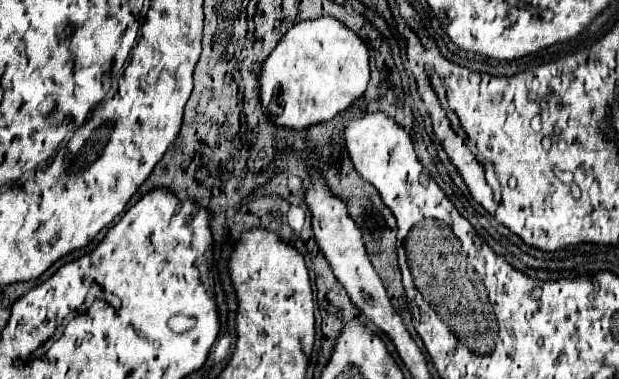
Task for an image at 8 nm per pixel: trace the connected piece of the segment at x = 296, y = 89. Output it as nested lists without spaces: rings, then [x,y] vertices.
[[[319,17],[315,21],[295,23],[279,41],[275,51],[263,63],[261,71],[261,99],[263,105],[271,105],[273,101],[283,109],[271,115],[271,121],[291,129],[305,129],[313,123],[321,123],[325,119],[333,119],[341,111],[345,111],[355,99],[363,97],[369,85],[369,49],[365,41],[347,25],[337,21],[335,17]]]

